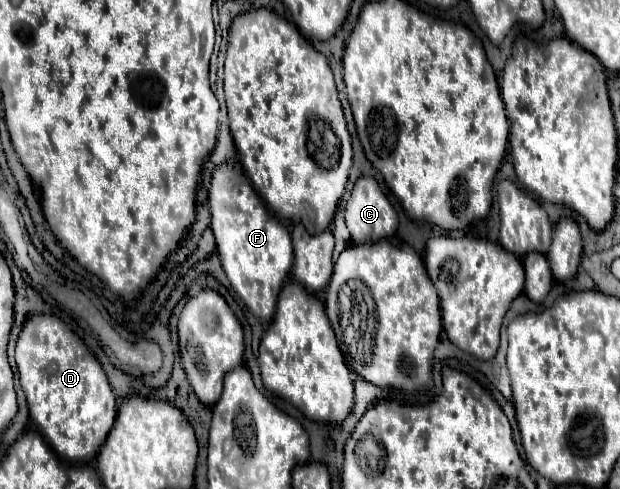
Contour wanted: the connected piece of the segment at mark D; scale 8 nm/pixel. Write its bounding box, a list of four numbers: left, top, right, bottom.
[16,316,116,458]

